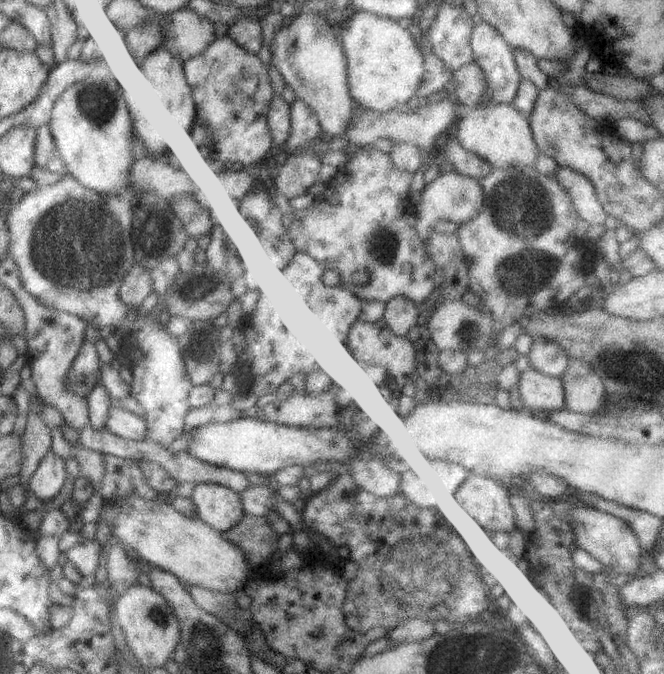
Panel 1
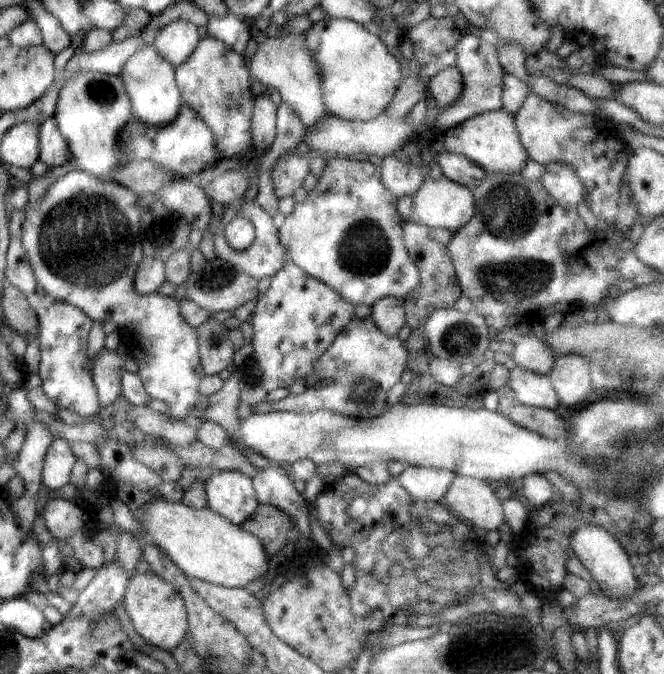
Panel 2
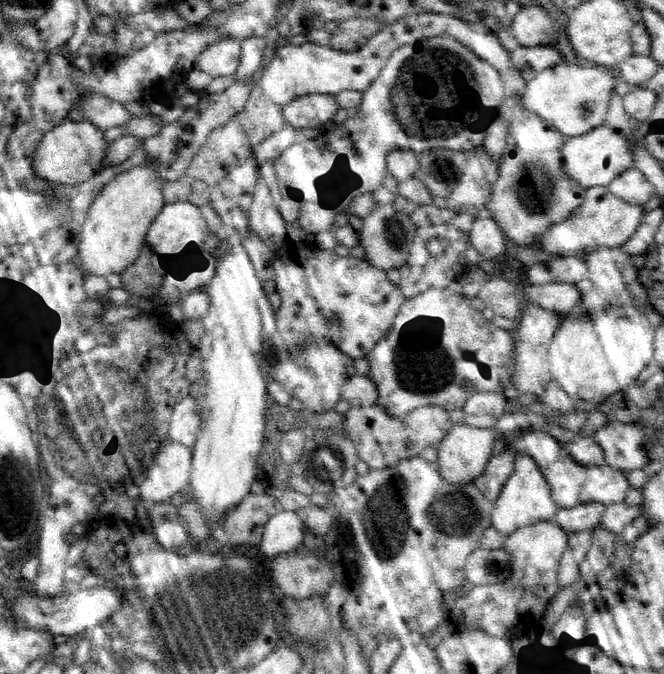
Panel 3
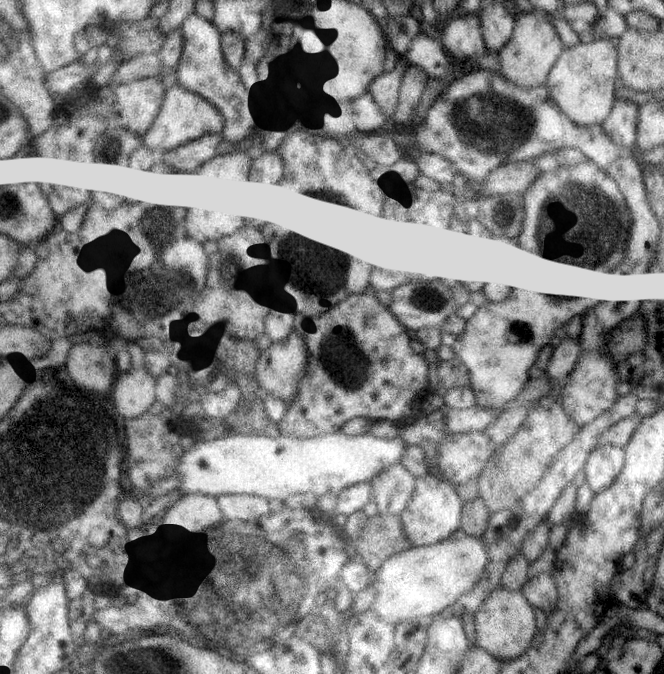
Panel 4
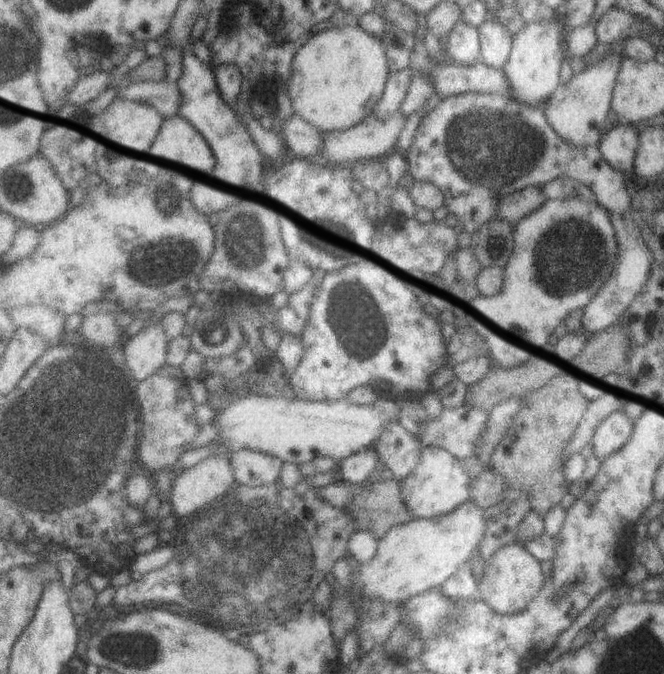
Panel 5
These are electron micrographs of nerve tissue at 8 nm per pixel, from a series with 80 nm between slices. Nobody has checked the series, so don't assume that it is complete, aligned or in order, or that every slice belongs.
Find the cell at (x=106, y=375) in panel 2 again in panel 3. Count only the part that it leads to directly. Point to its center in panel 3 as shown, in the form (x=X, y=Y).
(x=311, y=111)

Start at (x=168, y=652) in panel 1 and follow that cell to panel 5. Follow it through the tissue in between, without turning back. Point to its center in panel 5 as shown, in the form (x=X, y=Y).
(x=511, y=577)

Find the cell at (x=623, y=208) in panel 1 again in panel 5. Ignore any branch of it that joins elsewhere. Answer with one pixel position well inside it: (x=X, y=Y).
(x=129, y=126)

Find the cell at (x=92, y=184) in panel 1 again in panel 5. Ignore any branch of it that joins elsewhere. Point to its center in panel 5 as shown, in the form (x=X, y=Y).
(x=575, y=111)

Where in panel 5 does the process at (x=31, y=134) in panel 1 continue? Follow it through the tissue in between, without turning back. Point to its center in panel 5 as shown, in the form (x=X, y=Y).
(x=657, y=148)

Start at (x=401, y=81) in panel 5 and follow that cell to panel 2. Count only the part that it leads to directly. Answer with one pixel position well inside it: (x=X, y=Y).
(x=291, y=131)

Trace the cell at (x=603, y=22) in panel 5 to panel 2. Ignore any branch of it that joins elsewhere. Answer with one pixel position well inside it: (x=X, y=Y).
(x=7, y=19)

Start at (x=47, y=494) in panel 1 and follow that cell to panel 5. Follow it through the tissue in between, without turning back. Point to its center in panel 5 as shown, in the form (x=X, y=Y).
(x=614, y=431)

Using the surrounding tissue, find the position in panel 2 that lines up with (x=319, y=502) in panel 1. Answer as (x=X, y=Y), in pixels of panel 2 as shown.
(x=330, y=494)

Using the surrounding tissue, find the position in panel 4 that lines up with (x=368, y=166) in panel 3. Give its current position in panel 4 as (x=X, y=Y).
(x=501, y=322)

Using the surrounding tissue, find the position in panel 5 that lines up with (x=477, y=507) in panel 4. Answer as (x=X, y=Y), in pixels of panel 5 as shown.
(x=484, y=478)

